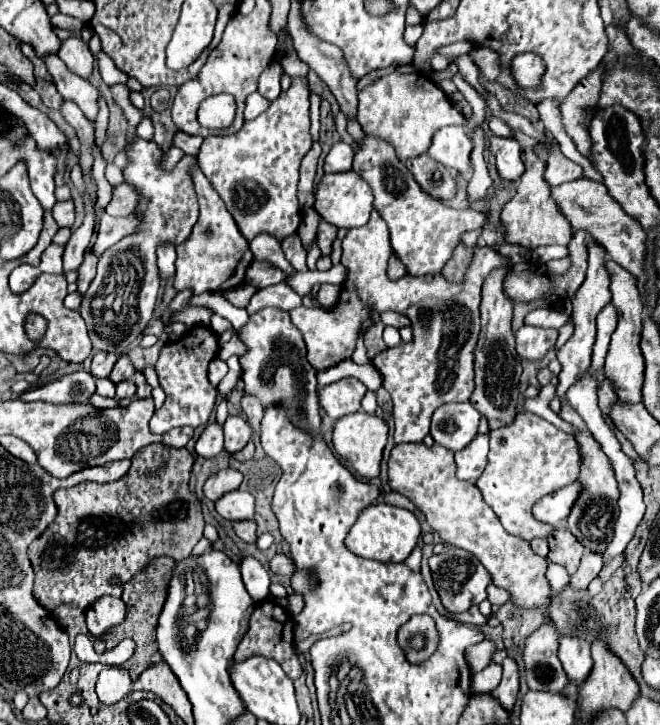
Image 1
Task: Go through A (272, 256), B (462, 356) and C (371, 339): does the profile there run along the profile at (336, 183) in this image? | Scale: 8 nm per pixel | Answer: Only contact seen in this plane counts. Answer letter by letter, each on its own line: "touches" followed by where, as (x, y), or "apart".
A: apart
B: touches (365, 223)
C: apart

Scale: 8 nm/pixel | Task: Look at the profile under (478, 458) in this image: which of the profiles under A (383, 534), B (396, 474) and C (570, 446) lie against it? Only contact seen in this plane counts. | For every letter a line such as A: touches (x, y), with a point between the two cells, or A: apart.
A: apart
B: touches (456, 472)
C: touches (487, 459)

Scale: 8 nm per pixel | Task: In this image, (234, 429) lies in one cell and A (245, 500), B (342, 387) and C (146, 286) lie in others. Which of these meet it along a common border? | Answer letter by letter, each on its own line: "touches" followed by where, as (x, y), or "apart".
A: apart
B: apart
C: apart

